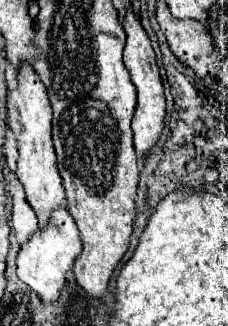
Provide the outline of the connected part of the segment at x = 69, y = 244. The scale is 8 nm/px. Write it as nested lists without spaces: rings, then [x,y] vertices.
[[[57,209],[53,211],[49,225],[45,229],[37,229],[21,249],[17,257],[17,277],[39,295],[43,305],[51,305],[59,301],[59,295],[67,283],[67,273],[73,269],[73,263],[77,255],[81,255],[81,249],[81,237],[73,217],[65,209]]]

